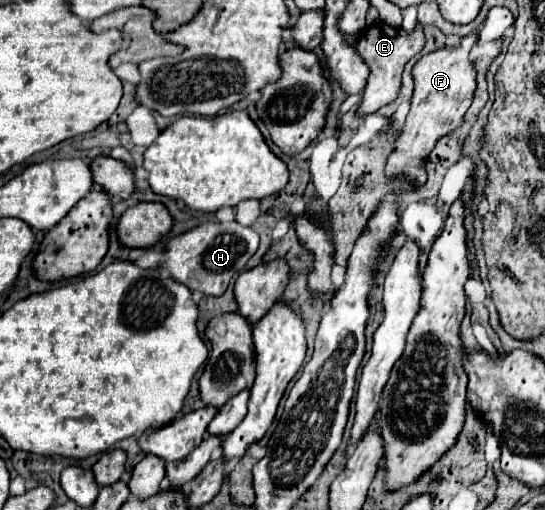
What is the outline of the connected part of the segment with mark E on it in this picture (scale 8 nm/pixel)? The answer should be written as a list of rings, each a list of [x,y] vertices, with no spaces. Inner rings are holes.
[[[376,22],[360,34],[356,48],[360,50],[362,58],[368,62],[370,76],[368,76],[368,84],[364,90],[364,98],[358,106],[358,114],[376,112],[382,106],[386,106],[398,98],[400,88],[402,88],[402,70],[410,58],[414,58],[416,54],[422,52],[424,44],[426,44],[426,36],[424,36],[420,22],[416,24],[416,28],[412,32],[404,30],[402,26],[398,28],[398,26],[390,26],[386,22]]]

